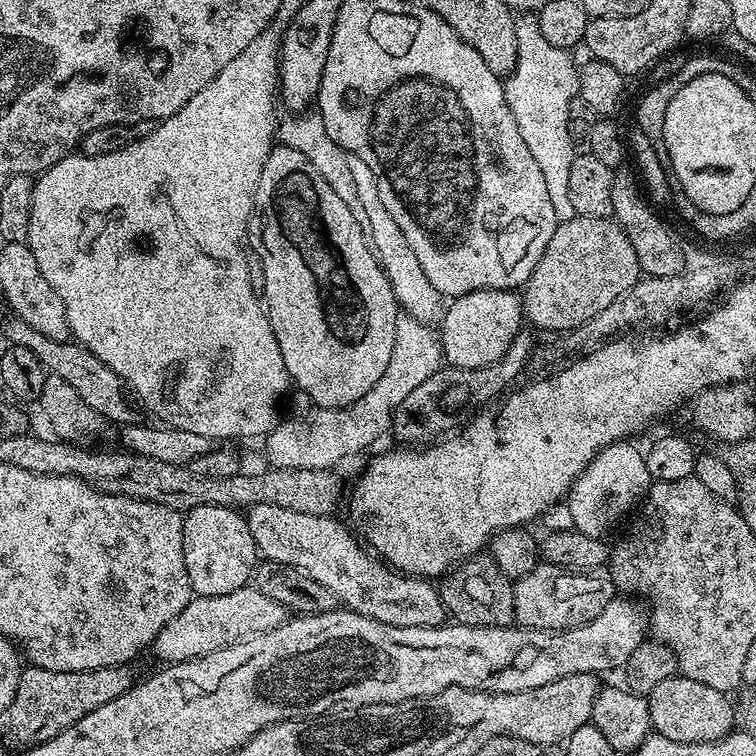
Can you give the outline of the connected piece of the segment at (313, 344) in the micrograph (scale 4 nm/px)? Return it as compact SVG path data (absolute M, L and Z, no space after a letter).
M283 146L273 147L272 152L266 158L266 166L262 166L262 178L258 178L258 190L252 203L252 218L248 222L247 239L250 241L250 248L256 251L256 256L260 259L260 268L264 271L264 292L262 288L262 303L268 314L268 321L274 330L274 338L278 338L278 346L282 350L282 362L286 362L289 381L299 391L305 392L311 398L313 405L317 409L326 408L348 408L358 398L362 398L382 378L387 364L390 363L390 354L394 350L394 330L396 329L396 318L398 315L398 305L396 295L387 280L384 268L377 260L377 255L366 235L366 230L360 224L354 214L350 214L350 206L330 190L326 178L302 154L293 148Z

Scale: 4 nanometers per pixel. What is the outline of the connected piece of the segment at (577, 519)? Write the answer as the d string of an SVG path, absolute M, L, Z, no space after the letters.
M621 442L606 446L572 484L566 503L570 506L570 514L574 518L575 531L590 534L590 538L605 539L609 535L607 532L648 495L648 487L654 481L644 461L644 452L632 444L635 443Z

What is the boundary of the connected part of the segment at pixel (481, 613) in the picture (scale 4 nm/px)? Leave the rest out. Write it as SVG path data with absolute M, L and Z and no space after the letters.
M477 554L456 565L439 581L438 591L447 615L455 623L470 626L506 626L516 619L514 614L514 581L492 561L491 555Z

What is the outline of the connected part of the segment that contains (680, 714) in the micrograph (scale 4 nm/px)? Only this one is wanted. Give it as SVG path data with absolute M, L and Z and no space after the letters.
M675 675L656 684L648 697L653 731L674 742L718 741L735 727L735 707L723 692L702 682Z

